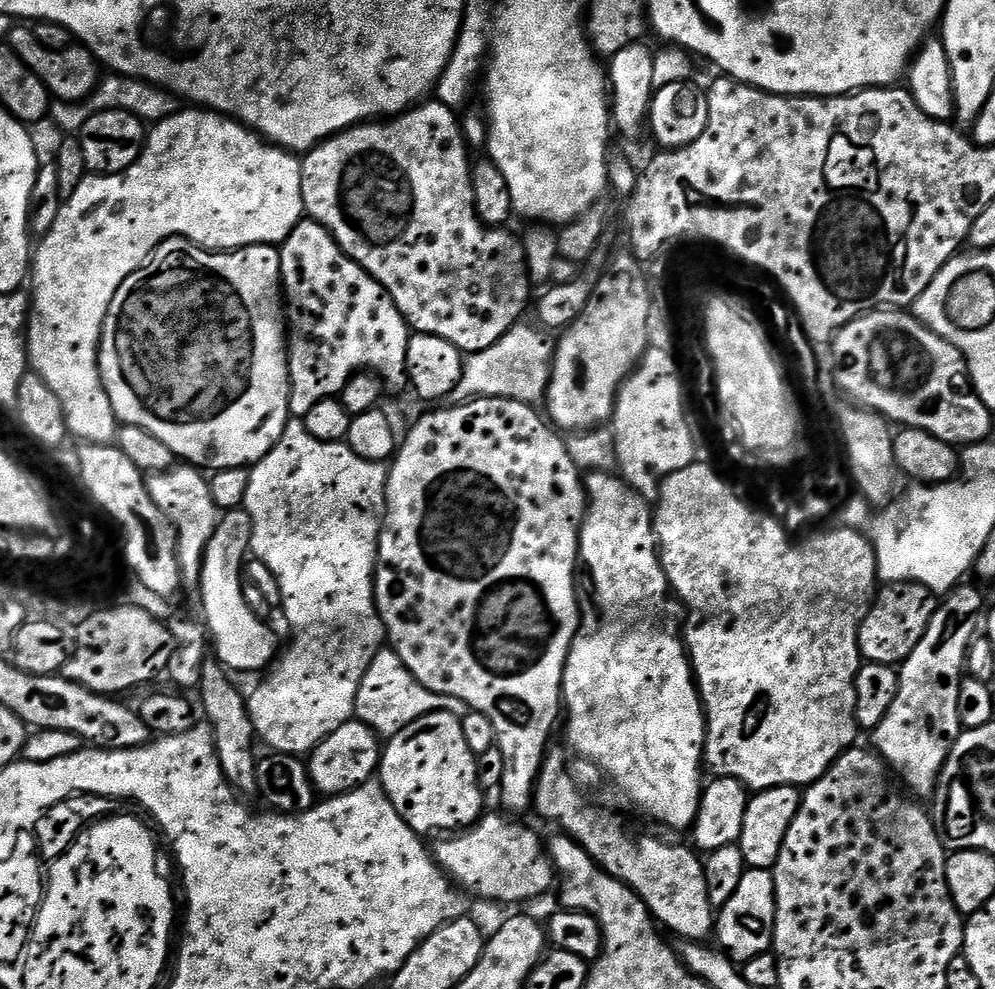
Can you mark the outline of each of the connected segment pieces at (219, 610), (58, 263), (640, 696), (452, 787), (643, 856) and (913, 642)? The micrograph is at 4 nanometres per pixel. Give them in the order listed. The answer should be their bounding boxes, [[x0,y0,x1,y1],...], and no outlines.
[[198,508,277,672],[26,106,305,444],[562,472,708,829],[378,712,486,834],[534,750,714,942],[860,584,938,666]]

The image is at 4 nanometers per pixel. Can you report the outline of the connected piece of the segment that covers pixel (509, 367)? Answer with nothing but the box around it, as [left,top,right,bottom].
[450,322,554,406]

